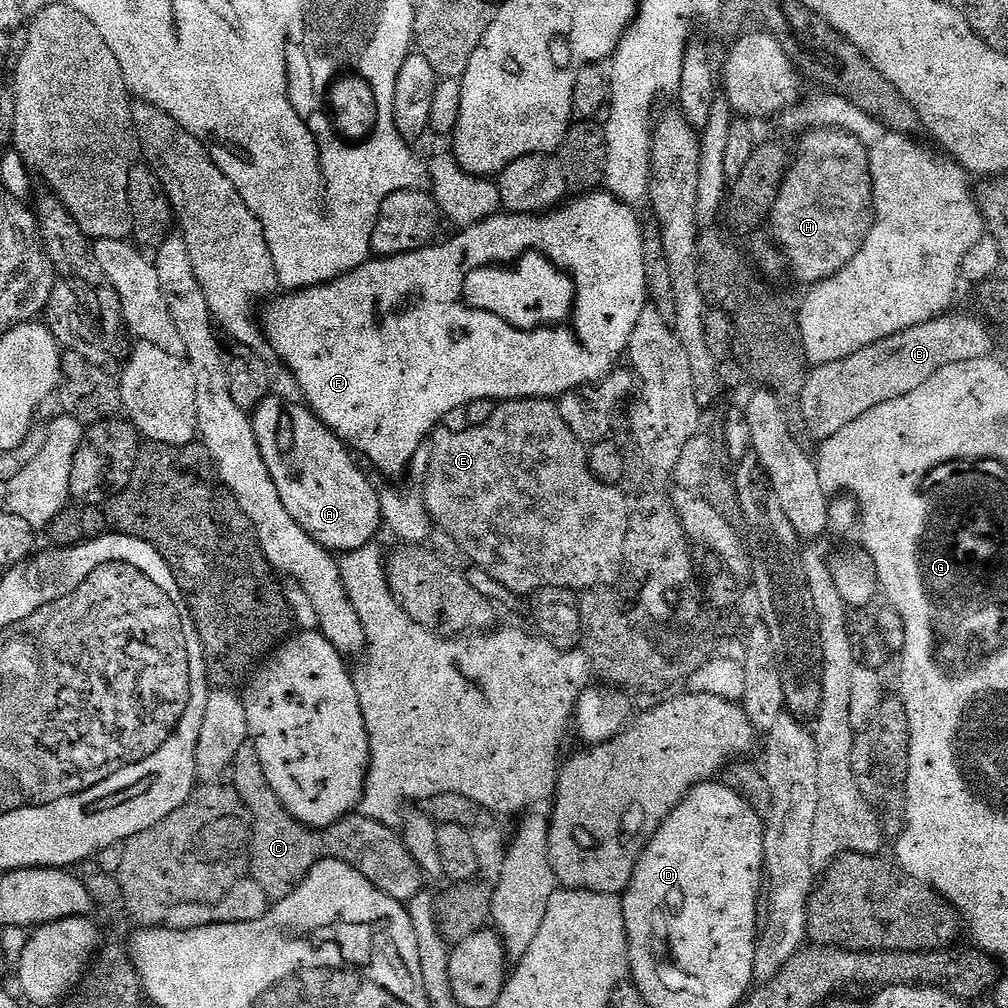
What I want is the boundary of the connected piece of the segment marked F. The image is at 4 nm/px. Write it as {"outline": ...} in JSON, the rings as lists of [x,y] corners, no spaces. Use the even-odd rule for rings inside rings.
{"outline":[[[607,190],[580,194],[575,198],[577,200],[569,199],[563,206],[543,214],[513,212],[486,217],[477,224],[457,231],[457,236],[453,240],[446,241],[445,244],[433,242],[428,247],[410,254],[372,258],[328,284],[315,284],[313,288],[302,288],[291,294],[284,294],[288,296],[277,295],[262,312],[262,327],[267,343],[270,348],[272,344],[273,350],[284,359],[285,366],[292,371],[293,378],[300,383],[307,407],[316,413],[318,419],[340,441],[343,441],[353,453],[361,452],[366,459],[372,460],[373,466],[388,476],[400,476],[404,471],[407,473],[416,452],[425,447],[426,441],[443,421],[440,420],[443,416],[456,411],[459,413],[475,400],[503,402],[559,398],[570,390],[580,388],[583,384],[594,384],[598,380],[605,379],[617,367],[616,359],[627,353],[630,334],[634,334],[634,326],[638,326],[638,314],[642,314],[645,304],[649,303],[646,266],[643,264],[642,220],[632,213],[635,211],[629,205],[622,203],[617,196],[613,196]],[[576,258],[580,266],[590,266],[592,262],[594,266],[598,266],[598,304],[606,304],[606,308],[628,308],[628,310],[592,310],[592,338],[588,326],[590,324],[588,308],[584,308],[584,316],[578,316],[580,298],[582,294],[588,296],[588,278],[586,274],[578,274],[572,270],[576,268]],[[596,314],[632,314],[632,320],[598,320]],[[596,332],[604,332],[604,338],[598,338]]]}

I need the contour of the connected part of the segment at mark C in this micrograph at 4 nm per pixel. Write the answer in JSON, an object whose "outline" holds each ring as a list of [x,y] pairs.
{"outline":[[[249,742],[238,750],[236,760],[230,769],[231,783],[234,785],[236,793],[242,798],[242,802],[248,807],[248,812],[252,815],[252,863],[250,865],[251,879],[266,890],[269,901],[284,900],[294,891],[298,885],[312,871],[318,862],[323,860],[341,860],[346,862],[351,868],[357,868],[382,894],[401,902],[407,902],[414,898],[425,887],[426,877],[421,872],[418,862],[410,854],[410,850],[404,844],[404,837],[396,828],[388,828],[382,822],[363,814],[349,814],[336,824],[331,824],[328,828],[310,828],[300,820],[295,820],[282,806],[278,794],[268,785],[268,780],[264,777],[262,762],[258,758],[258,750],[255,744]]]}

